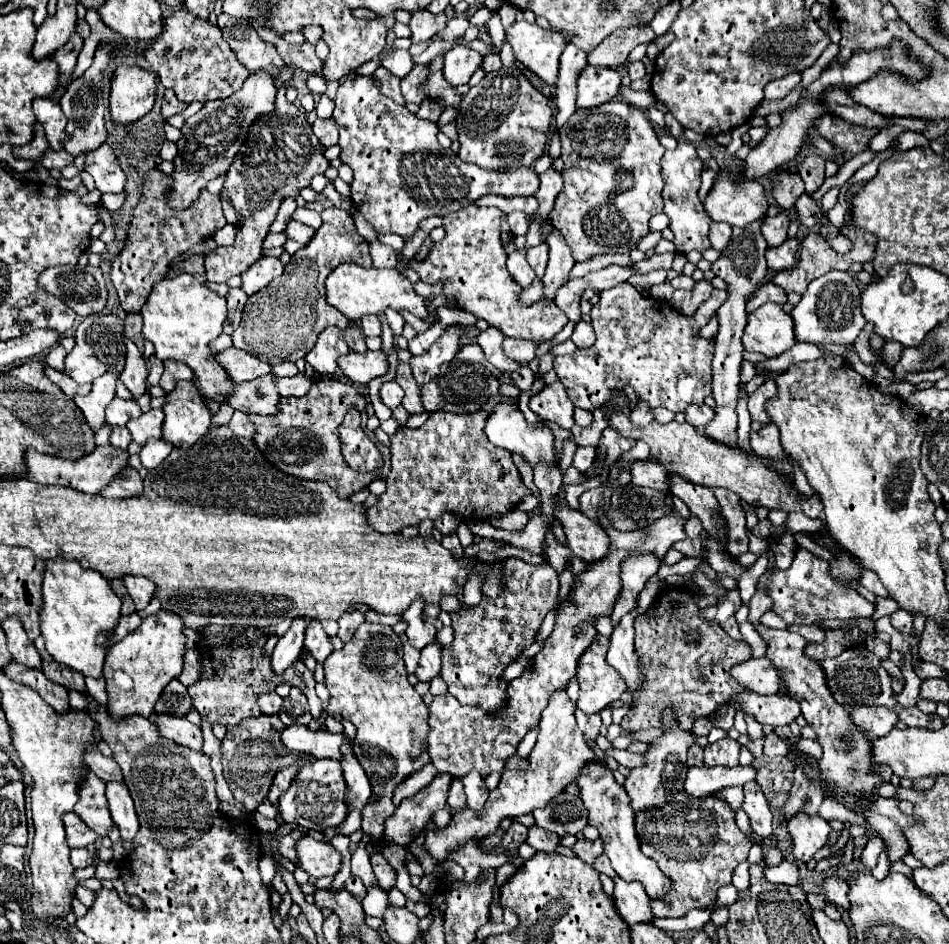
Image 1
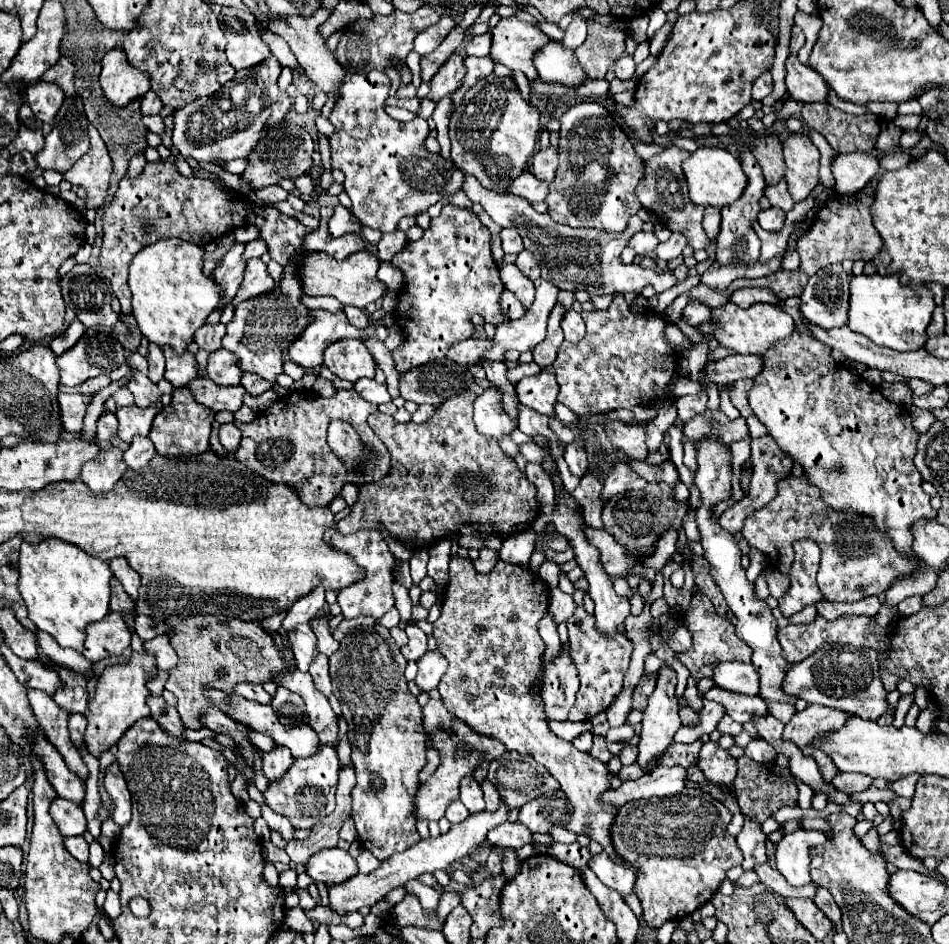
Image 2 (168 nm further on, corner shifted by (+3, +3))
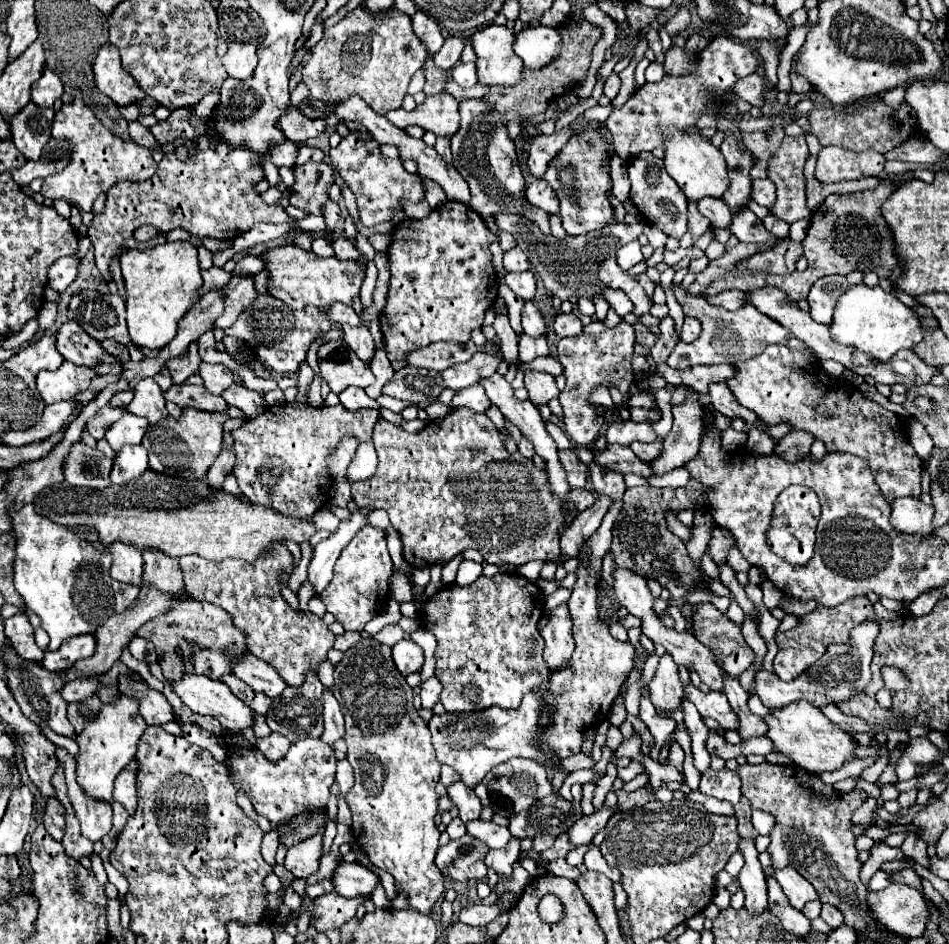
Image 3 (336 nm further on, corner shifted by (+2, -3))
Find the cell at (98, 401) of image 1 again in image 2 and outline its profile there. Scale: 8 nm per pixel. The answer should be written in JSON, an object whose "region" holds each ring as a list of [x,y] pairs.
{"region":[[[60,393],[60,421],[64,423],[64,431],[80,431],[82,419],[86,413],[86,405],[90,403],[92,395],[68,395]]]}

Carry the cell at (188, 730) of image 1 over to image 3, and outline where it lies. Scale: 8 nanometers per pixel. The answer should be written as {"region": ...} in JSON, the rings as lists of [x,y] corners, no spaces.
{"region":[[[121,675],[119,691],[139,701],[139,713],[143,715],[147,725],[163,725],[163,723],[175,721],[171,703],[165,699],[163,693],[151,689],[147,683],[137,683],[127,679],[127,675]]]}

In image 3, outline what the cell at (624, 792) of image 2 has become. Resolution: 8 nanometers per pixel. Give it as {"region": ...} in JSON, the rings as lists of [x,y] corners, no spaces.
{"region":[[[603,803],[601,809],[593,811],[591,815],[583,815],[581,819],[577,819],[575,825],[567,829],[567,833],[569,833],[569,837],[571,837],[571,843],[573,843],[575,847],[589,843],[589,841],[593,839],[593,835],[595,835],[597,831],[601,831],[601,829],[607,825],[609,817],[611,817],[613,813],[617,813],[617,811],[619,811],[617,807],[613,809],[613,807],[607,807],[607,805]]]}

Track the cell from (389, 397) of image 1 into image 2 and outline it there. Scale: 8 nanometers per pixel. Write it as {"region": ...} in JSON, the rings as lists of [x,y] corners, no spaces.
{"region":[[[360,379],[360,381],[356,381],[356,383],[354,383],[354,391],[356,391],[362,399],[366,399],[366,401],[370,401],[370,403],[376,403],[376,405],[380,405],[380,403],[390,403],[390,401],[392,401],[392,397],[390,397],[386,385],[376,383],[374,379]]]}

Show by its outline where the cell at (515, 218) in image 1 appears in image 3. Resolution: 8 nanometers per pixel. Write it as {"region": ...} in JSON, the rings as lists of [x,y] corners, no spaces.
{"region":[[[511,249],[511,251],[507,251],[505,253],[505,257],[503,257],[503,265],[509,269],[509,271],[523,271],[523,269],[527,269],[527,257],[521,253],[521,249]]]}

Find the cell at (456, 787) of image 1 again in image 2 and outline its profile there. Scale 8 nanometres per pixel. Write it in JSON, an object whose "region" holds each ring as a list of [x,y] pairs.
{"region":[[[462,801],[452,803],[452,805],[448,807],[448,811],[446,811],[446,819],[448,819],[450,823],[462,823],[468,815],[470,815],[470,813],[468,813],[468,809],[462,805]]]}

